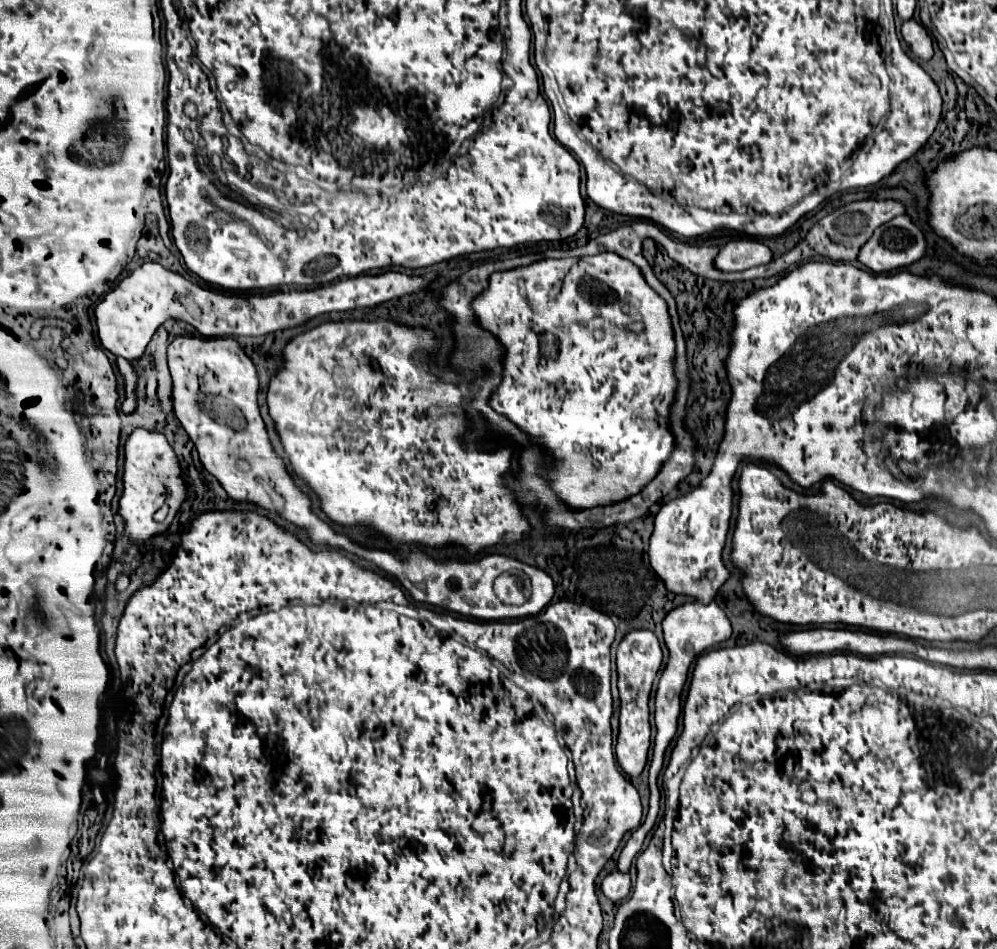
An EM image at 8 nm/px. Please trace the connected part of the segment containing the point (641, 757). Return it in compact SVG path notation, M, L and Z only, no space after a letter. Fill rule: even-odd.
M631 631L623 637L623 641L617 647L617 673L619 673L619 697L621 697L621 715L619 715L619 737L615 755L621 765L621 769L637 777L641 775L645 763L647 763L647 751L649 751L649 693L655 681L655 675L663 663L663 651L659 645L659 639L653 631Z

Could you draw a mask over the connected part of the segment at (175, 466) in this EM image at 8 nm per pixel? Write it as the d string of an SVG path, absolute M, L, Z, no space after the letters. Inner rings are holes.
M135 429L125 445L125 469L123 469L123 495L119 501L119 513L125 519L127 525L127 535L137 539L137 541L149 541L153 535L165 533L171 525L171 521L177 515L177 509L181 507L181 501L185 499L185 483L181 479L181 469L179 469L179 461L171 449L171 445L167 443L163 433L149 433L145 429ZM167 505L167 513L171 509L171 519L163 519L157 521L155 513Z

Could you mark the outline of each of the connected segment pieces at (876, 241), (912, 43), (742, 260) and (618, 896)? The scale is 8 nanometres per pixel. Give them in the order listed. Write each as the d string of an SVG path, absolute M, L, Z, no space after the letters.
M897 215L889 223L883 223L881 227L877 227L873 237L861 247L859 261L873 273L889 273L889 271L895 271L919 261L925 255L925 249L927 249L927 239L923 231L911 221L911 217Z
M909 19L903 23L901 27L901 35L903 35L903 41L911 47L913 55L917 59L931 59L933 57L933 39L923 25L919 25L915 19Z
M737 239L721 247L715 267L721 271L745 271L771 261L771 249L755 239Z
M613 871L609 873L603 883L601 883L601 891L603 895L613 901L613 903L619 903L623 901L627 895L629 895L629 889L631 889L631 879L627 873L619 873L619 871Z

